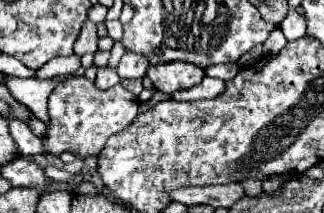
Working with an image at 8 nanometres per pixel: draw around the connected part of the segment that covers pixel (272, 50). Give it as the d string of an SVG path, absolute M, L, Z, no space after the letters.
M278 28L278 30L274 30L272 34L270 34L270 38L264 42L264 50L266 50L266 54L278 54L284 46L286 46L286 38L284 38L284 34L282 34L282 30Z

